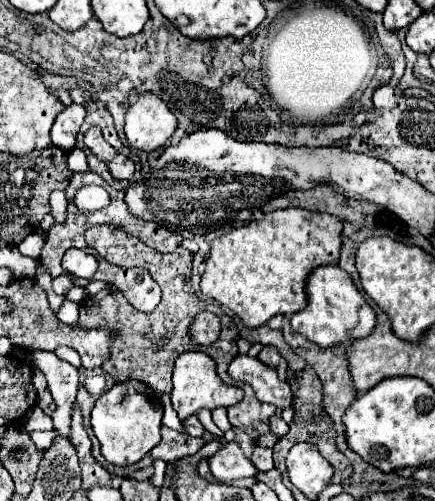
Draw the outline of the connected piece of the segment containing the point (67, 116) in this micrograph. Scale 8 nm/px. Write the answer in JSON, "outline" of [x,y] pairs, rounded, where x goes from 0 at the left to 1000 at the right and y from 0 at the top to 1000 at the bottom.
{"outline":[[[166,206],[161,214],[152,214],[120,250],[115,267],[120,289],[138,289],[138,297],[147,301],[166,301],[175,289],[179,261],[193,246],[193,234],[198,234],[198,218],[189,210]]]}

